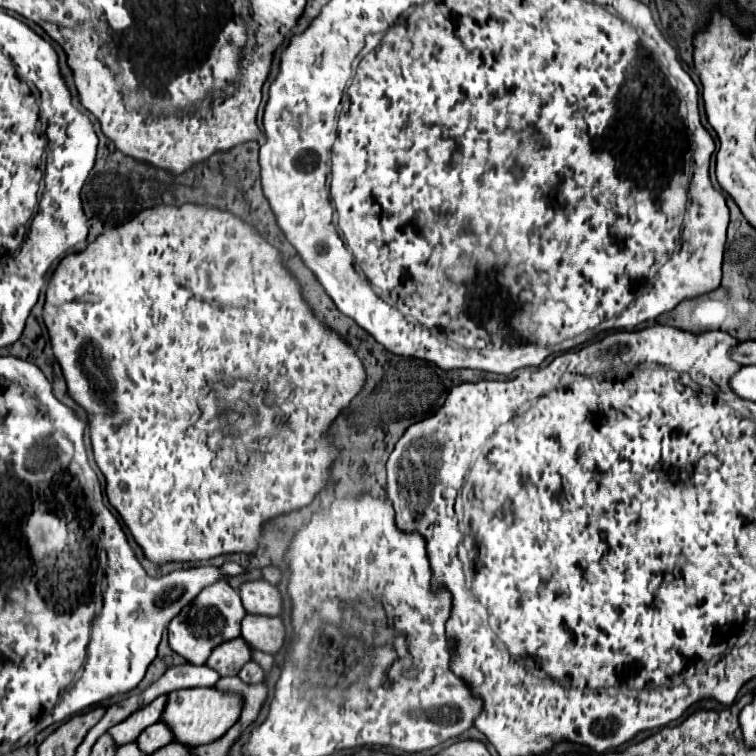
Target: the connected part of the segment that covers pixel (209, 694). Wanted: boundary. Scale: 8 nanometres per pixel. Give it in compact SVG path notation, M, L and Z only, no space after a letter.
M188 688L170 694L168 706L162 714L162 722L170 726L180 744L198 746L222 738L236 724L240 712L242 696L230 696L230 692L218 692L218 688Z

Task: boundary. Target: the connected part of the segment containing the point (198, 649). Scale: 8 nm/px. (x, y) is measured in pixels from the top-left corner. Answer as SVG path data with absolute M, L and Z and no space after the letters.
M220 580L218 584L204 588L192 600L192 604L182 608L182 612L172 618L168 626L170 648L180 656L184 656L190 664L206 664L208 656L216 646L240 636L242 616L246 616L246 610L240 602L238 592L226 580Z

